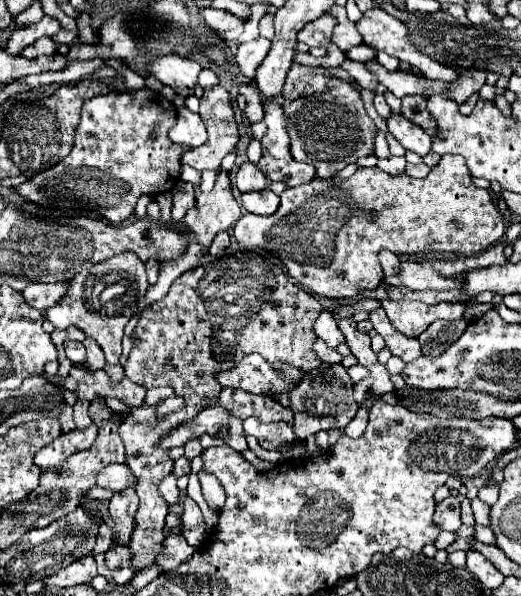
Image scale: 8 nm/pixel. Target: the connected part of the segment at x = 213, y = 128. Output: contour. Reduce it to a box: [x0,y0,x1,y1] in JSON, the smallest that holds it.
[181,86,239,170]

